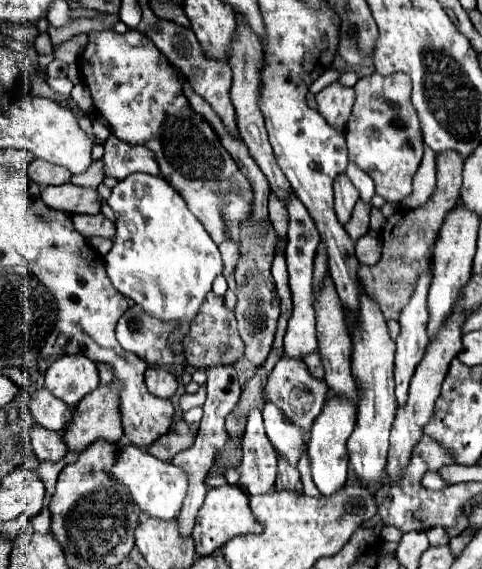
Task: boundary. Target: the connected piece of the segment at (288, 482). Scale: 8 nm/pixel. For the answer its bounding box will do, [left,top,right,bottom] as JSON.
[276,454,302,490]

